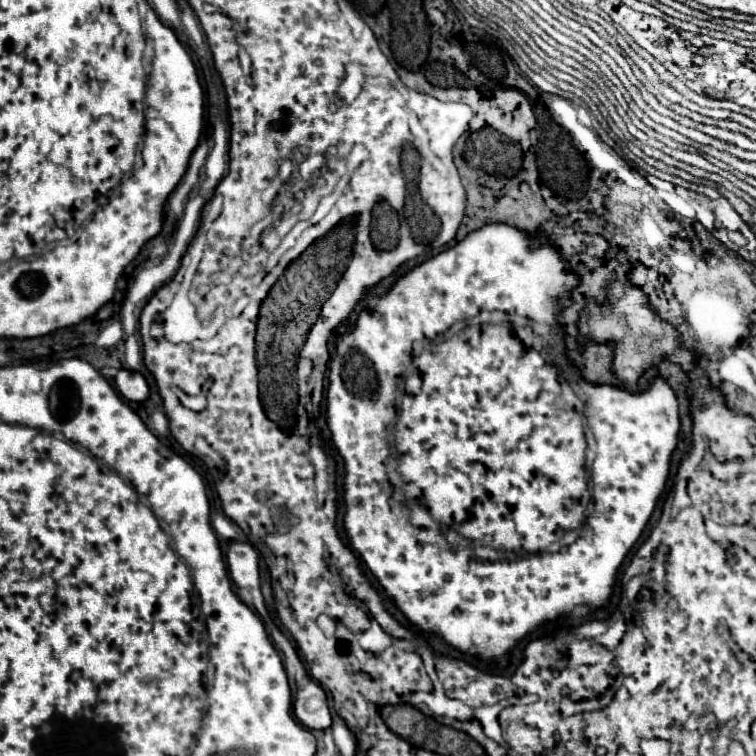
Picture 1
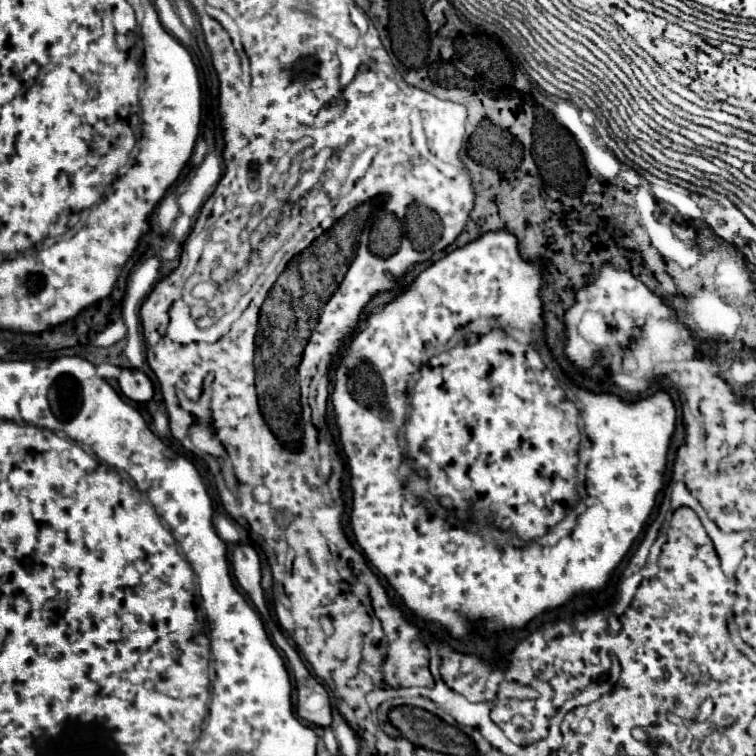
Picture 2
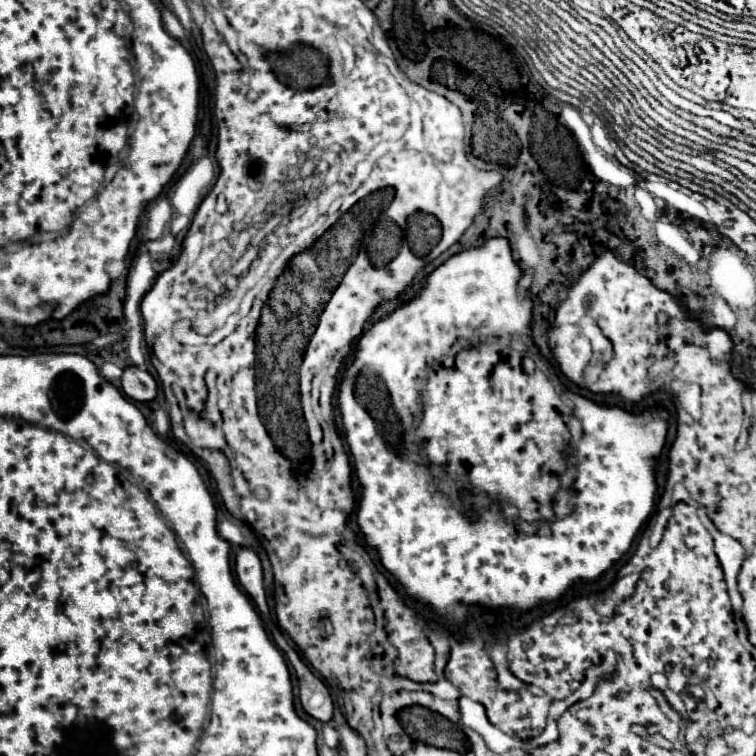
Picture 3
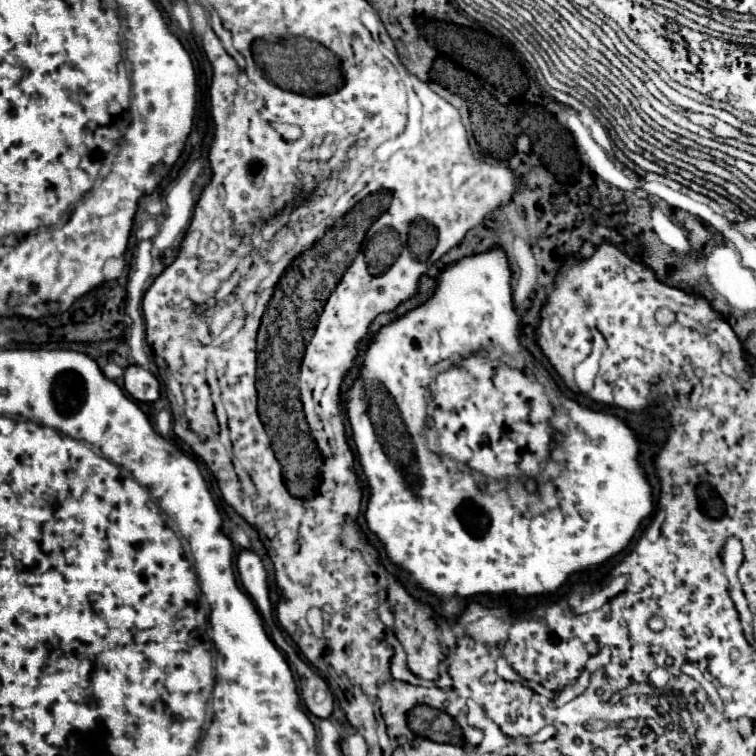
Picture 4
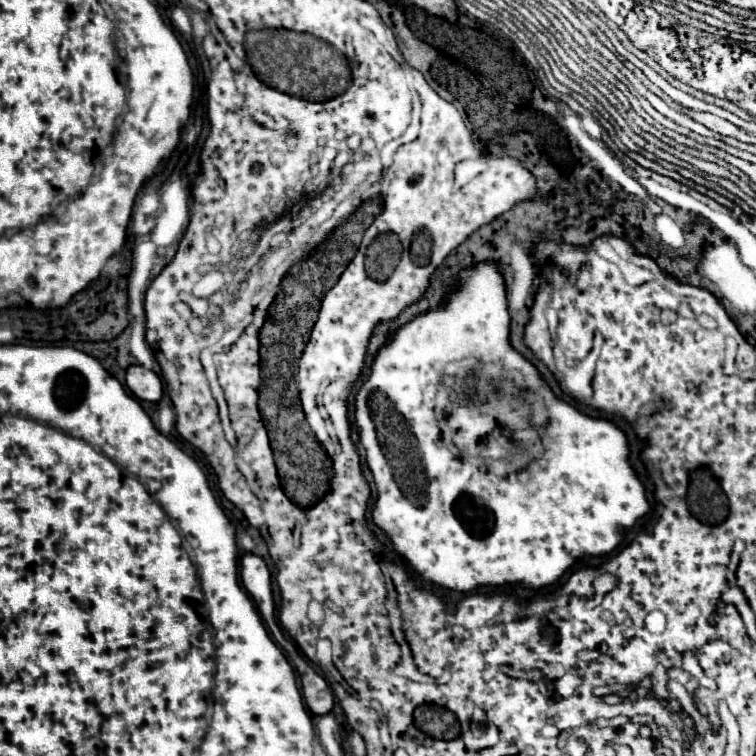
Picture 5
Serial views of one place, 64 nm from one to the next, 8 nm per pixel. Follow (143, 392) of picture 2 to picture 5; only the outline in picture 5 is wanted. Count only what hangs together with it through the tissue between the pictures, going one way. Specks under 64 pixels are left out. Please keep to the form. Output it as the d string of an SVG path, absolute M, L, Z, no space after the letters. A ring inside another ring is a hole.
M130 366L126 372L126 384L132 394L140 400L158 402L162 398L162 380L156 372L146 370L144 366Z

